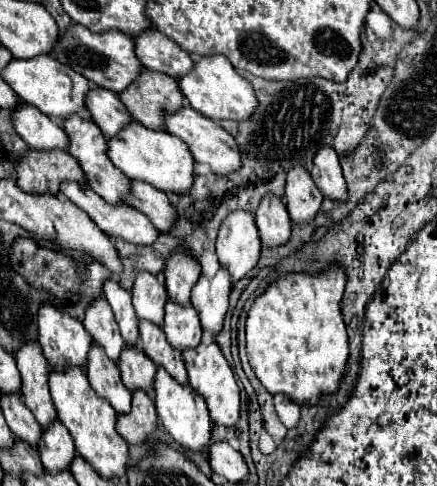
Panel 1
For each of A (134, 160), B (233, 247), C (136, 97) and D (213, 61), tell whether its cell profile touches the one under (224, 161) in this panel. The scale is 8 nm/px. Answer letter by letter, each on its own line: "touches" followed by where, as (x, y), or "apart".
A: touches (184, 143)
B: apart
C: touches (168, 112)
D: touches (202, 113)

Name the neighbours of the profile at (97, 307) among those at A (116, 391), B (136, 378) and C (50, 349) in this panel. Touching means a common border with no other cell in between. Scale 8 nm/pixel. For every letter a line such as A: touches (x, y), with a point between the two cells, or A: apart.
A: touches (104, 350)
B: touches (120, 352)
C: touches (87, 331)

